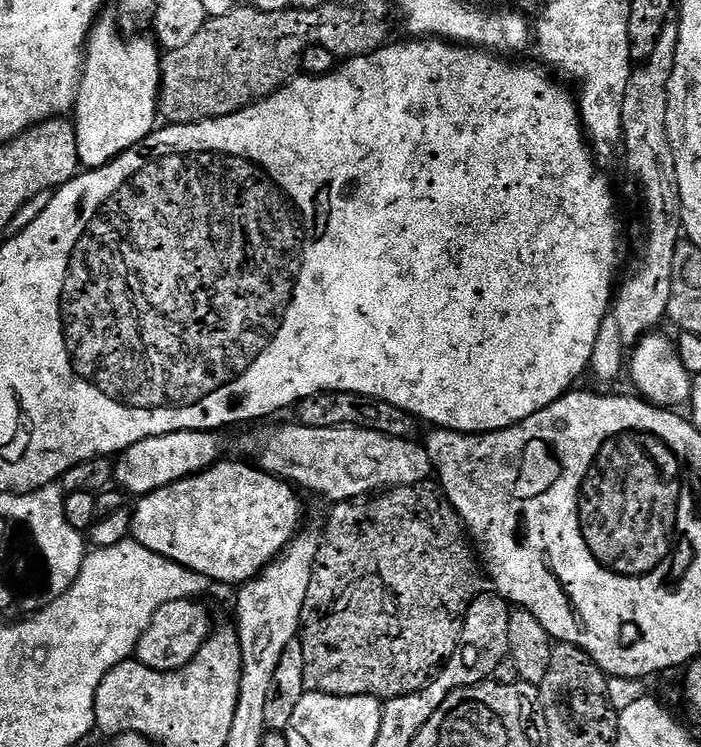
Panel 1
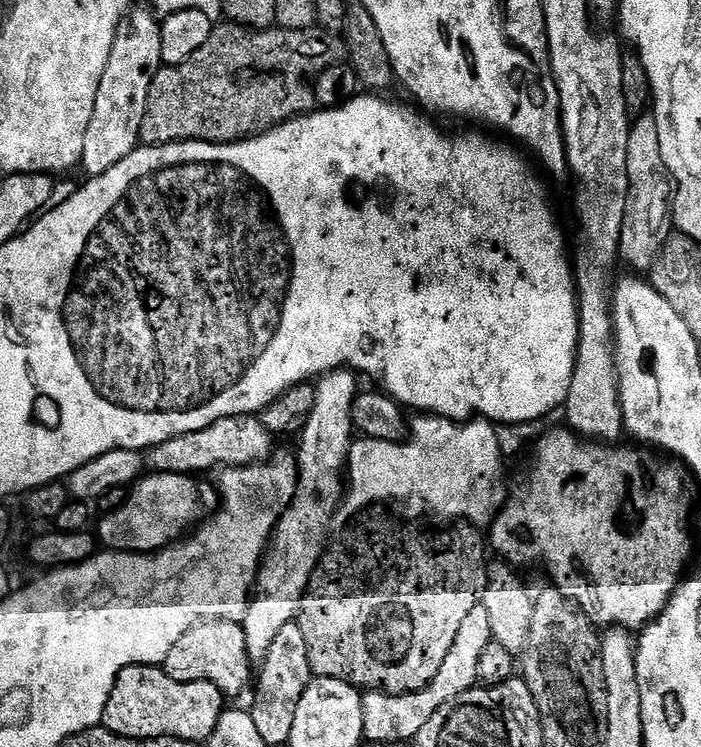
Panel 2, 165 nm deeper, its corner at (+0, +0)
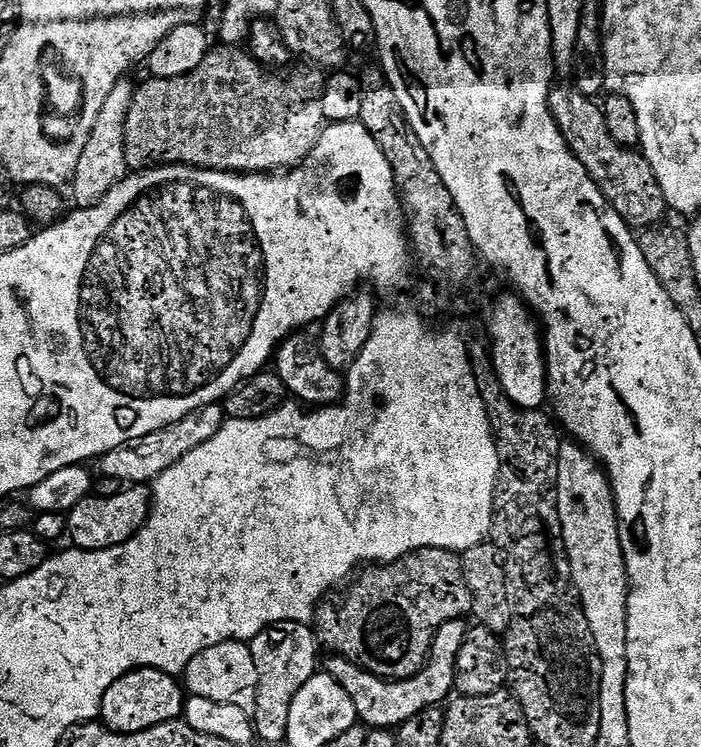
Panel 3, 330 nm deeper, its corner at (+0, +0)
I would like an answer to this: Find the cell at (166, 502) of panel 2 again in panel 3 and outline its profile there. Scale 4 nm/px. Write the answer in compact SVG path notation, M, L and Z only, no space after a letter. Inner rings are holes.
M128 486L122 494L98 496L90 494L78 502L66 513L68 518L67 539L83 552L97 552L114 546L122 546L138 534L148 520L148 511L152 508L152 494L144 486Z

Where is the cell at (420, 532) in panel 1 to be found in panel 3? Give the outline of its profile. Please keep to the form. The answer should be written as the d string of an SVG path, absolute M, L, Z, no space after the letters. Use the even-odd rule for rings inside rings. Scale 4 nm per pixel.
M423 548L391 564L365 567L355 580L356 585L337 604L324 602L319 605L314 617L316 639L329 648L327 651L331 655L346 658L384 680L405 680L421 672L438 630L446 626L446 622L465 619L472 611L464 561L457 553L441 548Z

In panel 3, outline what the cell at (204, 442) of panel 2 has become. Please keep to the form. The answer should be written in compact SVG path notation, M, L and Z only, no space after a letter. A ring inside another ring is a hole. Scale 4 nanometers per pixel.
M223 403L202 406L170 426L154 430L154 434L146 434L140 440L133 440L121 448L110 450L105 456L99 457L99 471L110 478L118 478L126 486L151 485L163 472L170 470L182 458L186 458L190 450L198 450L202 442L210 442L210 438L214 438L214 434L222 430L225 419Z

